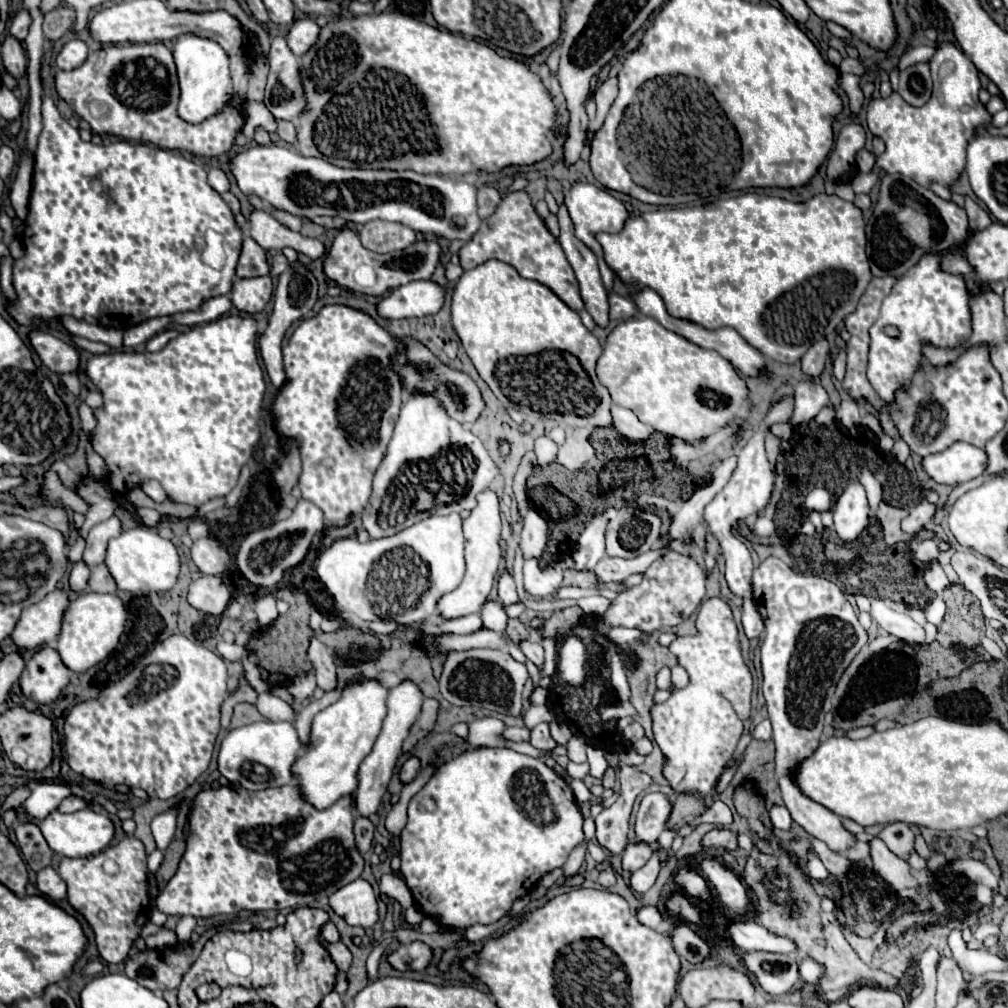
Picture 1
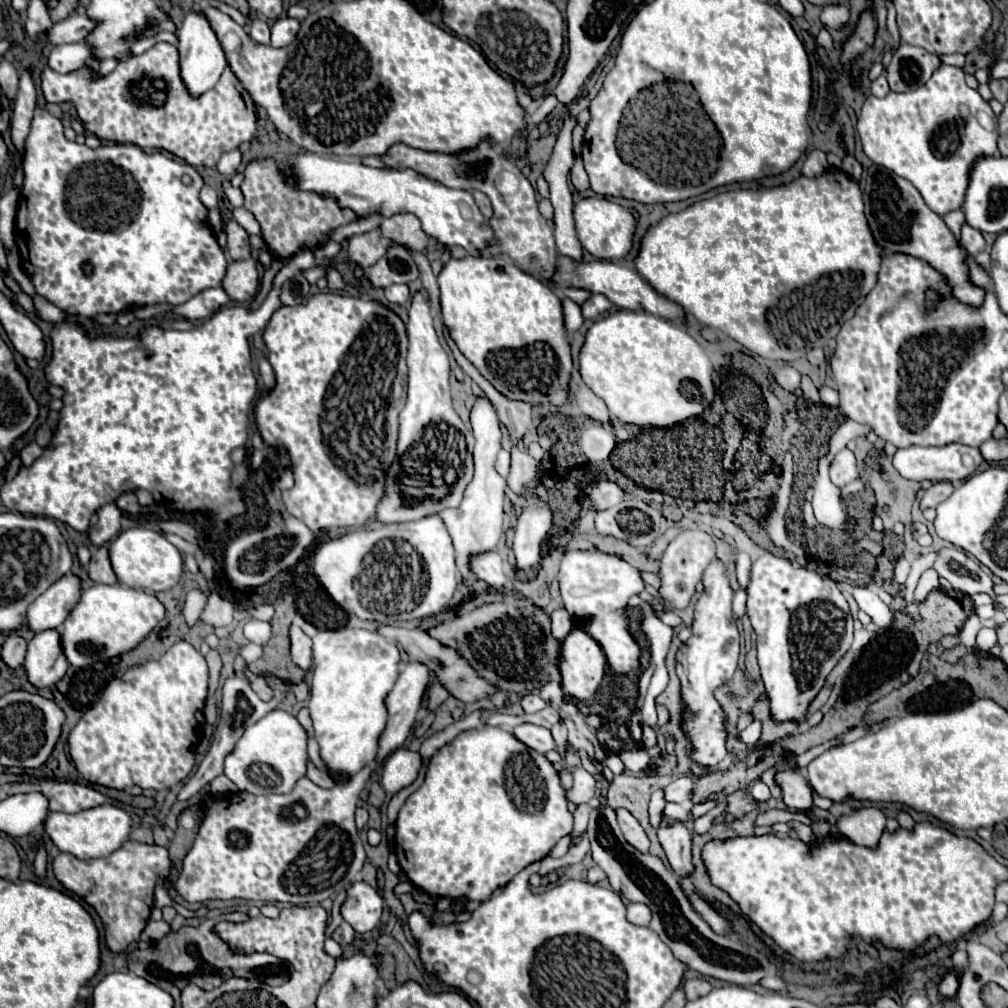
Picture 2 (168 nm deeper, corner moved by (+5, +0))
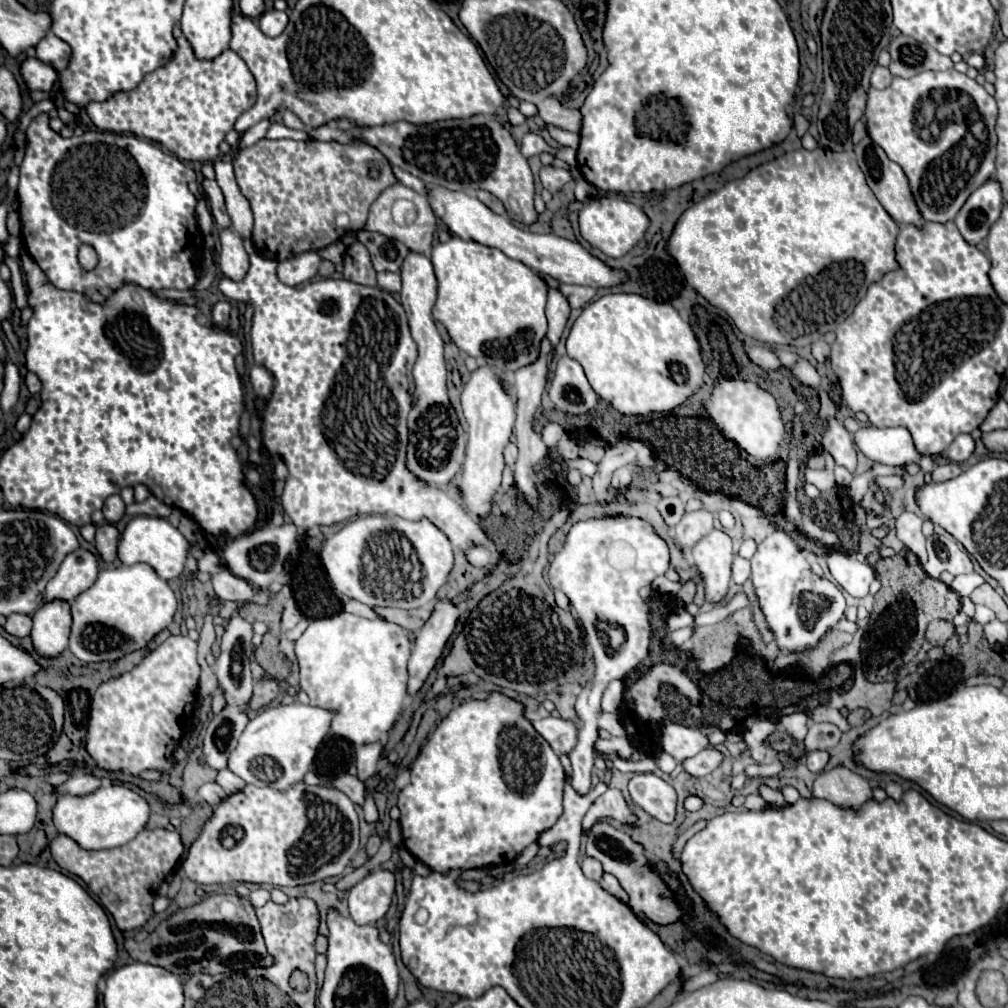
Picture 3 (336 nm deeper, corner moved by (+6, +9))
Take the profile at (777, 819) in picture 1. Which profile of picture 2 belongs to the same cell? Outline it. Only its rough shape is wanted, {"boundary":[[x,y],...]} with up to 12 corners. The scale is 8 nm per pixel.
{"boundary":[[753,782],[751,794],[757,802],[767,802],[771,792],[763,782]]}

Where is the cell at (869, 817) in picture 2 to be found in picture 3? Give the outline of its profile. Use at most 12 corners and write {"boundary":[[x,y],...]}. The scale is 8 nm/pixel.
{"boundary":[[846,767],[820,773],[814,797],[858,809],[872,789]]}

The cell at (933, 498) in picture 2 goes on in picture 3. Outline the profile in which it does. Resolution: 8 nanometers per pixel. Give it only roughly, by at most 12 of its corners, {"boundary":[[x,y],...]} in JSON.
{"boundary":[[944,463],[932,471],[936,483],[960,475],[958,463]]}

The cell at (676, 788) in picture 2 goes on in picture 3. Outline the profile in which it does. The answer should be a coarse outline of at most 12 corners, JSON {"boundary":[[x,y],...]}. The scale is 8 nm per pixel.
{"boundary":[[710,747],[690,759],[684,769],[704,777],[720,767],[724,753]]}

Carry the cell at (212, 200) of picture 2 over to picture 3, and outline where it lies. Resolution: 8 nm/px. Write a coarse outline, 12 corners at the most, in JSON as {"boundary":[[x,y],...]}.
{"boundary":[[204,199],[196,205],[202,235],[212,231],[214,219]]}

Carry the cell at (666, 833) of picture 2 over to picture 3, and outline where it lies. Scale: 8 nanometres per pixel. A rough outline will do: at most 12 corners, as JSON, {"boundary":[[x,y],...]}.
{"boundary":[[636,773],[630,797],[646,813],[670,823],[674,787],[654,773]]}

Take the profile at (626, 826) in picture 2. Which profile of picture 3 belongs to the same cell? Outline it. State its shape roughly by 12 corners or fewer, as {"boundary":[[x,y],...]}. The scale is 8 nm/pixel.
{"boundary":[[608,789],[584,817],[588,829],[598,817],[632,825],[636,817],[618,789]]}

